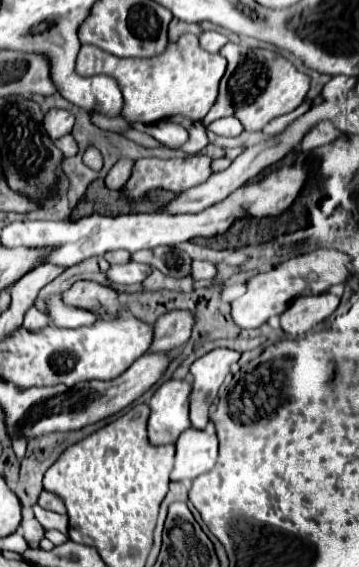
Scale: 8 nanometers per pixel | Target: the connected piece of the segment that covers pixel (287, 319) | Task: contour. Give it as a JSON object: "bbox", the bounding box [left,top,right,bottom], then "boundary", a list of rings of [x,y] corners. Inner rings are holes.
{"bbox":[280,293,340,337],"boundary":[[[332,293],[298,297],[290,303],[290,307],[280,315],[280,325],[284,333],[290,337],[306,335],[314,325],[328,319],[340,303],[340,297]]]}

